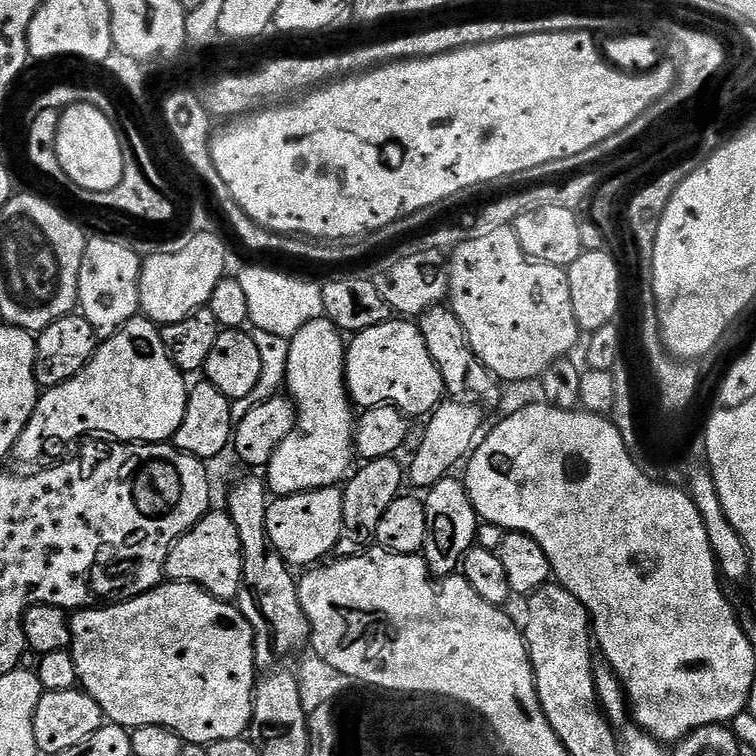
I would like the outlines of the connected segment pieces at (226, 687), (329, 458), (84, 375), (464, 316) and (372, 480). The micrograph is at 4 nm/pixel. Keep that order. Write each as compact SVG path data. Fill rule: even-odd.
M165 582L158 588L133 596L123 602L113 602L107 606L85 608L71 613L72 617L72 647L74 666L78 670L78 684L85 692L102 706L105 717L113 724L120 724L129 730L142 726L162 726L180 735L185 744L203 744L205 746L223 740L241 739L249 731L252 723L252 698L258 683L258 669L254 654L254 630L250 622L240 612L235 603L219 600L211 596L205 588L196 584L183 582Z
M321 318L302 325L286 345L286 392L296 406L296 424L274 450L266 469L266 487L276 498L339 485L354 468L356 420L344 380L345 337L331 320Z
M138 314L134 318L130 318L130 322L126 322L126 326L122 326L121 328L119 328L119 330L116 331L113 336L107 337L107 339L105 339L103 343L101 343L99 347L97 347L96 352L90 358L90 362L88 363L88 365L85 366L84 369L82 369L81 372L79 372L78 374L74 374L74 378L70 378L69 380L67 380L66 382L62 382L58 386L54 386L53 388L47 389L47 391L45 391L43 395L41 395L40 401L36 403L36 409L34 410L34 414L30 418L30 422L28 423L28 425L26 425L26 427L24 427L24 429L22 430L22 434L18 438L18 442L12 448L12 456L14 457L14 460L17 460L17 462L20 464L36 464L32 466L48 466L51 465L53 462L59 461L61 457L65 455L65 453L63 454L63 452L66 451L67 448L75 442L75 440L81 439L80 441L83 441L85 438L88 438L83 438L83 436L88 436L91 434L91 432L100 432L96 434L99 434L101 437L104 438L111 438L113 441L116 442L131 442L134 444L162 444L171 441L173 437L175 437L176 431L178 430L178 426L182 426L182 418L186 418L186 402L188 401L188 389L190 387L190 384L189 381L186 382L184 380L187 380L185 373L181 372L180 367L178 367L178 365L176 365L175 362L170 358L170 354L168 353L168 351L166 350L166 346L162 342L162 338L160 337L160 328L157 327L157 325L153 324L147 316L143 314Z
M515 227L503 228L502 230L493 230L490 234L482 234L482 238L474 238L462 242L459 246L451 249L450 259L448 261L448 295L447 303L450 305L458 322L462 324L462 330L468 339L469 346L473 354L488 368L488 371L500 382L514 383L522 379L534 379L546 370L555 360L563 360L569 355L568 352L575 346L579 340L582 340L582 333L578 322L574 318L574 302L570 302L570 282L568 273L563 268L553 264L541 264L539 262L530 262L529 257L525 256L522 246L516 237Z
M390 456L370 460L361 463L347 477L346 483L342 488L344 494L342 498L342 534L340 535L340 540L336 543L335 555L337 557L359 556L361 552L366 552L369 548L373 547L376 531L378 530L378 522L382 522L382 514L386 514L390 502L394 502L396 497L401 495L402 488L400 488L400 483L403 485L406 480L405 465L403 463L400 465L398 461L399 459Z

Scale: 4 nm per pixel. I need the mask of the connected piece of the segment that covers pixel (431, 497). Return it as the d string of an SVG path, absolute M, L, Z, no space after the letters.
M449 474L441 478L435 486L427 489L423 497L426 510L426 542L423 557L428 563L428 571L433 577L443 578L453 575L463 565L464 555L476 543L478 517L468 497L463 479Z

